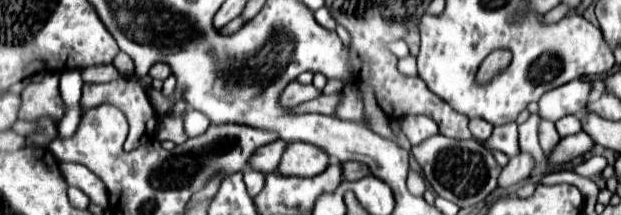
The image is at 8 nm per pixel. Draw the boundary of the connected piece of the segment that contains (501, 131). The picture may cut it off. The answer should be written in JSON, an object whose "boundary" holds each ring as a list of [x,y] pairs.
{"boundary":[[[505,123],[501,127],[493,129],[493,135],[485,141],[485,147],[489,149],[499,149],[507,157],[515,157],[519,153],[519,143],[517,143],[517,123]]]}

